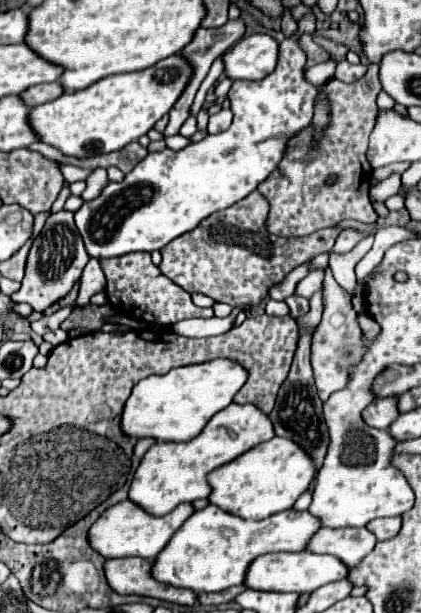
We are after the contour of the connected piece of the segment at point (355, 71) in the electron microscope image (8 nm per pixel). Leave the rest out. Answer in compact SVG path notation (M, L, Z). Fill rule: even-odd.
M340 61L336 65L334 77L344 81L344 83L352 83L352 81L358 81L364 73L366 73L366 65L362 65L362 63L360 65L350 65L348 61Z

